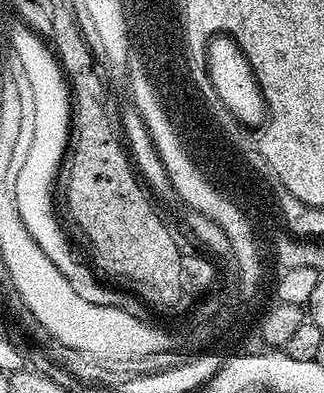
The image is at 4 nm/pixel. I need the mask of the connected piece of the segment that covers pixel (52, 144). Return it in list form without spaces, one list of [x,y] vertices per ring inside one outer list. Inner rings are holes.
[[[20,32],[16,36],[24,59],[24,68],[32,81],[26,84],[27,91],[35,90],[35,96],[30,98],[30,108],[35,113],[34,138],[26,141],[28,148],[24,152],[24,161],[19,161],[16,169],[16,197],[18,198],[18,214],[22,214],[22,222],[26,222],[26,230],[30,230],[30,238],[42,246],[42,254],[62,270],[62,274],[86,298],[86,302],[95,304],[111,304],[114,297],[108,288],[103,288],[96,281],[97,273],[91,267],[87,268],[82,261],[76,260],[76,252],[68,241],[66,233],[60,229],[57,209],[51,209],[48,203],[49,180],[53,168],[62,164],[64,152],[68,146],[69,123],[72,118],[72,102],[68,90],[68,81],[56,59],[53,49],[40,36],[28,36],[28,32]]]

